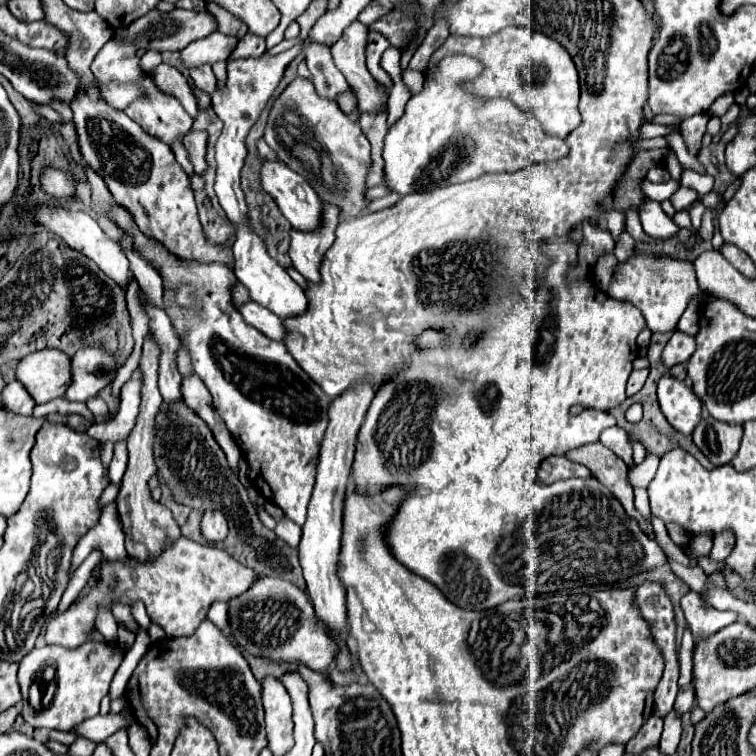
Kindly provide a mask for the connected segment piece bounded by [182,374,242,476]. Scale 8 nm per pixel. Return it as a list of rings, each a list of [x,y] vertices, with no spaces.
[[[194,374],[192,378],[188,378],[188,382],[182,380],[182,390],[184,390],[186,406],[196,416],[200,416],[206,422],[206,426],[212,430],[214,440],[220,444],[220,448],[226,454],[226,462],[228,462],[230,470],[238,476],[238,462],[240,462],[242,454],[240,454],[240,450],[236,450],[236,442],[232,442],[232,434],[228,434],[228,428],[224,426],[222,418],[218,416],[218,412],[212,404],[212,396],[208,394],[208,388]]]

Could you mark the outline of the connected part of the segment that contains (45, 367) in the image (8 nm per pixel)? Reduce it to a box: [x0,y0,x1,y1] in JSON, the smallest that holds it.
[16,348,72,404]

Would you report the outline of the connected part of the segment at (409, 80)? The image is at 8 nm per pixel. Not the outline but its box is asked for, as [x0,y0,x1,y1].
[402,68,422,92]

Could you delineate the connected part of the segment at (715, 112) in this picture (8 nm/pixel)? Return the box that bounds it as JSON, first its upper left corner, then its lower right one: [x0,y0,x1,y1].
[710,94,734,116]

